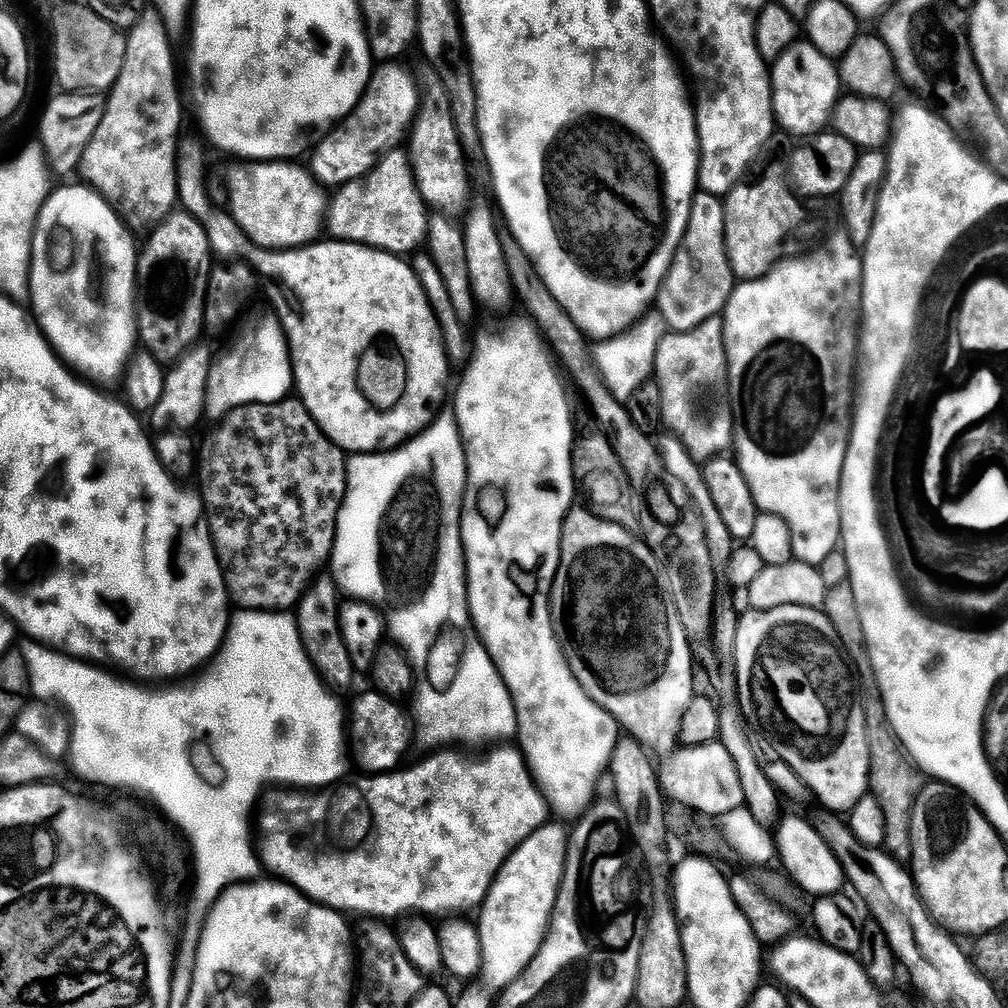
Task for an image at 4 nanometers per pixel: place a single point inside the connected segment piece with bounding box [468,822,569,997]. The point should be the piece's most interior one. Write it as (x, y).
(514, 918)

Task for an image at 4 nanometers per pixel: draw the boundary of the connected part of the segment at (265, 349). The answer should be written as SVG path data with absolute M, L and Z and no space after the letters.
M279 319L262 321L254 332L246 333L242 344L211 365L207 378L205 415L221 420L234 409L248 404L276 404L289 397L294 386L294 365Z

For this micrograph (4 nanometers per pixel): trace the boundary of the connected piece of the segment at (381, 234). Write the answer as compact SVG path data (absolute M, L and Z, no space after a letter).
M404 150L389 152L363 180L352 181L337 191L339 193L331 201L328 216L330 230L337 235L335 236L337 239L349 243L365 244L367 248L379 248L381 252L393 254L415 253L427 241L430 212L420 194L418 176L414 171L413 161L410 159L409 153L405 152Z

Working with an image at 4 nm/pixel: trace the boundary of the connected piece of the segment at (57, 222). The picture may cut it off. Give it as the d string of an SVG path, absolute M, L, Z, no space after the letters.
M84 184L80 186L70 186L61 192L56 191L49 197L49 201L44 204L37 220L36 231L33 232L32 240L32 268L29 276L29 297L31 304L36 310L36 324L43 333L45 339L52 345L52 349L71 368L83 373L83 377L90 377L104 384L112 384L119 377L125 375L129 362L133 357L134 346L138 344L138 325L136 322L136 309L138 307L138 284L136 288L136 274L138 272L138 256L134 244L133 233L124 225L116 211L107 203L103 196L99 196L92 188Z

